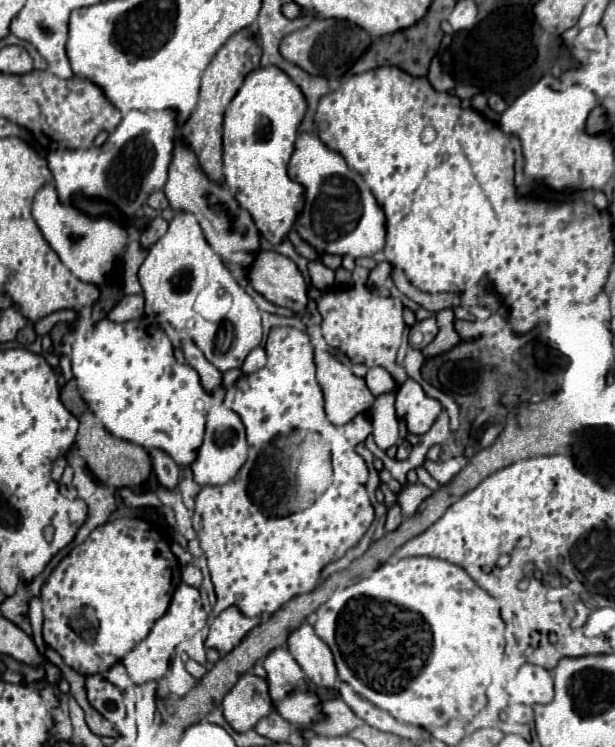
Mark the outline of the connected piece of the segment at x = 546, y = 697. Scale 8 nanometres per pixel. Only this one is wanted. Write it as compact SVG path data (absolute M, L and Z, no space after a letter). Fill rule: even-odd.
M523 665L509 685L509 697L513 703L523 705L549 703L553 699L551 673L537 665Z

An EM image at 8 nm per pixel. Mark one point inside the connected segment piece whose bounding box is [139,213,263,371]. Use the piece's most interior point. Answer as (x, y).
(181, 262)

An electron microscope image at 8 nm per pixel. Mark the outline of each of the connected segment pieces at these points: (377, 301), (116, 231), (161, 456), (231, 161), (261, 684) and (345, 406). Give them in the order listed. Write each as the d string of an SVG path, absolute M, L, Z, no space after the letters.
M311 287L309 297L317 299L319 313L323 315L323 337L329 347L343 351L353 363L363 363L367 367L385 367L395 379L397 388L408 379L404 368L395 363L395 355L405 329L401 299L379 297L365 287L349 287L327 293Z
M45 185L37 191L33 199L33 219L37 221L45 241L59 255L63 265L69 267L71 273L85 283L93 283L93 285L103 283L105 275L113 269L115 257L121 253L121 249L127 243L127 233L121 225L117 225L111 219L89 219L87 215L79 213L71 205L63 205L57 199L53 185Z
M153 449L149 453L153 457L153 471L155 471L159 483L165 489L175 489L177 483L179 483L179 469L177 469L175 461L169 455L165 455L163 451L159 451L159 449Z
M261 67L251 71L233 101L229 103L229 109L225 113L225 123L223 123L223 177L227 175L227 185L233 191L235 199L239 201L241 207L245 207L261 235L271 243L279 245L287 239L287 233L295 227L295 221L299 213L303 211L305 203L305 189L301 183L295 183L287 175L287 165L295 149L295 139L297 139L297 129L307 111L305 97L301 89L285 75L279 67Z
M245 673L223 699L223 713L235 731L247 731L275 709L265 679Z
M315 351L315 367L317 367L317 383L321 385L323 399L325 399L325 413L331 423L345 425L357 413L363 413L373 405L375 397L367 389L365 379L355 377L353 371L347 365L343 365L337 357L333 357L329 351Z

